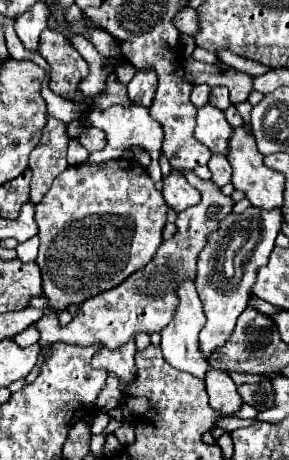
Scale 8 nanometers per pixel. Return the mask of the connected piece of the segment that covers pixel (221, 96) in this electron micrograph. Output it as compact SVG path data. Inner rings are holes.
M213 87L211 89L211 95L209 95L209 103L221 111L225 111L231 101L229 101L229 93L227 93L227 87Z

